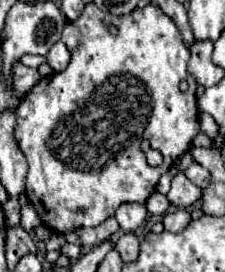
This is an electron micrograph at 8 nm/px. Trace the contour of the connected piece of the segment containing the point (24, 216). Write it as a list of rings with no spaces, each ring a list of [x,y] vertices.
[[[27,203],[27,205],[23,205],[21,207],[21,227],[25,229],[25,231],[31,231],[31,229],[35,229],[39,225],[39,217],[35,215],[35,209]]]

